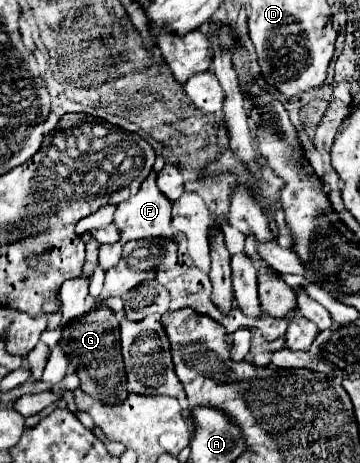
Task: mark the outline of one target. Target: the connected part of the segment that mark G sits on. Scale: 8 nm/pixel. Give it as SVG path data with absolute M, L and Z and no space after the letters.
M96 305L78 321L72 321L64 327L64 339L58 347L68 355L68 361L76 367L80 379L80 389L88 395L102 399L106 405L120 405L128 397L126 389L126 371L120 353L120 329L116 315L104 305Z

